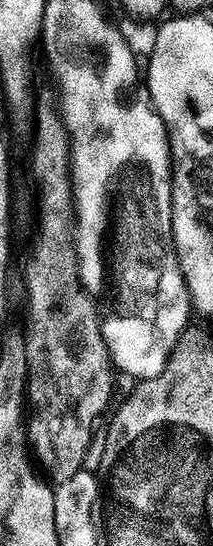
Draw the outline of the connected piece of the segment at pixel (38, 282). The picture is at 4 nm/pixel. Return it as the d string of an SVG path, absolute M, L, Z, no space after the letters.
M57 110L42 111L39 115L37 112L36 123L37 119L38 128L34 131L34 148L30 151L30 171L34 174L35 185L38 186L38 228L34 231L34 244L30 247L30 260L26 263L26 327L24 326L24 338L26 340L26 406L28 414L25 416L24 422L28 447L37 466L55 484L60 484L68 481L68 477L72 477L77 471L83 470L84 464L87 462L90 445L96 439L94 426L97 425L98 418L102 414L104 414L103 416L107 414L106 406L109 405L110 398L114 395L116 368L106 348L106 338L102 336L102 319L100 314L98 315L97 305L94 304L97 302L86 292L85 287L82 286L82 278L78 276L78 254L74 251L74 232L72 230L74 196L70 190L70 132L66 130Z

